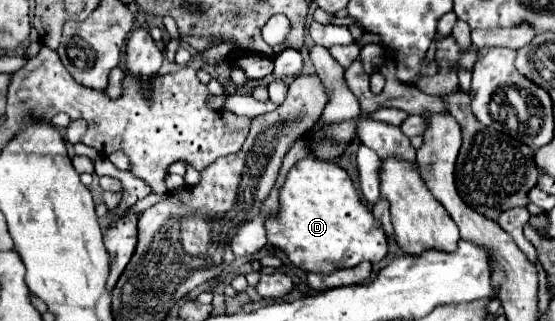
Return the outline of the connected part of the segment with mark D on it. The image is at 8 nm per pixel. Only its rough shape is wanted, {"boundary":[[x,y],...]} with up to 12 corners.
{"boundary":[[296,161],[264,221],[304,271],[388,253],[334,161]]}

